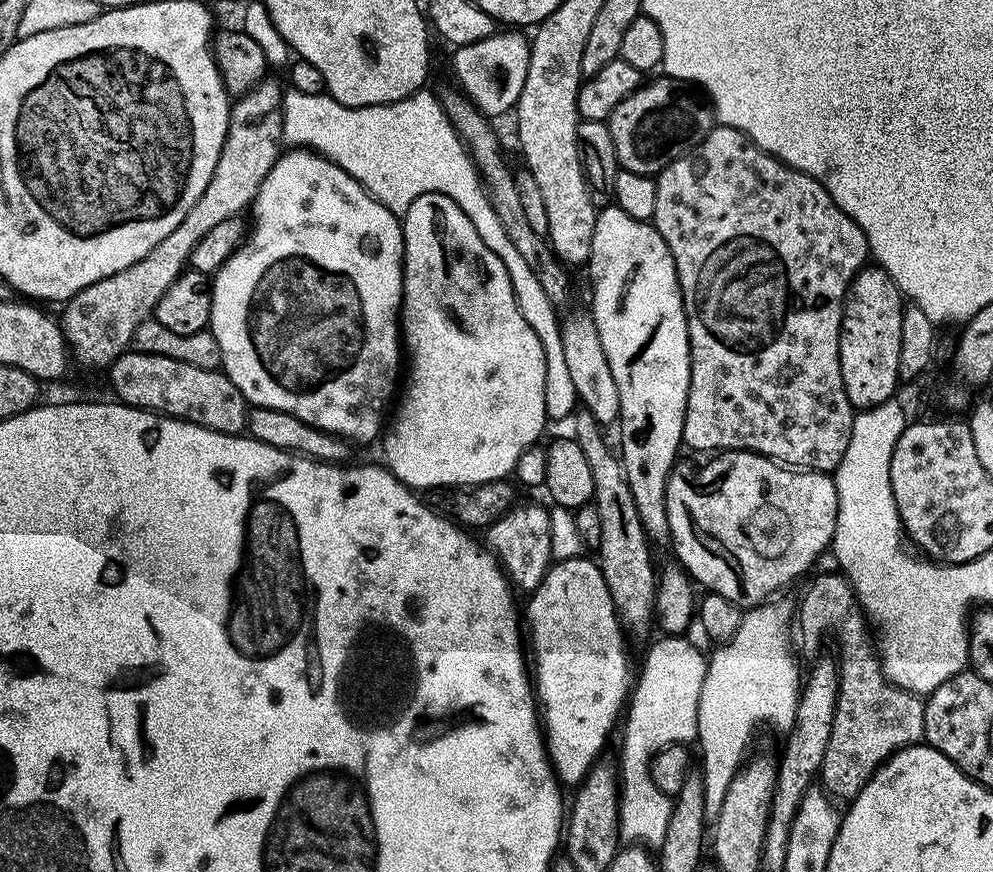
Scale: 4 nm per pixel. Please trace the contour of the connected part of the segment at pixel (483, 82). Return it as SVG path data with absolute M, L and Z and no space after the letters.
M502 30L482 42L455 49L452 56L452 70L458 80L457 85L472 104L489 118L515 107L521 96L529 70L531 41L520 30Z

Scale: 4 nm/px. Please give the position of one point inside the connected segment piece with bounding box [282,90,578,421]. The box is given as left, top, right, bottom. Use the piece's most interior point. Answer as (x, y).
(397, 152)

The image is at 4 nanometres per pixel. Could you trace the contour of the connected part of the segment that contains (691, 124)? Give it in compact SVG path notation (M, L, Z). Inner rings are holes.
M660 74L657 80L644 82L613 107L606 123L613 136L617 162L623 171L655 177L667 164L697 148L706 134L710 134L714 127L713 109L684 88L687 87L681 81Z

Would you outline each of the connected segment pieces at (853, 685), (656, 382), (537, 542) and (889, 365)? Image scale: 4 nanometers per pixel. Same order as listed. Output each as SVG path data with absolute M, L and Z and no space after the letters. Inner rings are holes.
M832 572L816 576L809 582L800 608L798 604L798 632L804 635L808 644L814 643L823 632L836 632L836 640L840 643L840 685L834 722L818 776L821 781L824 779L823 787L833 797L841 796L848 802L862 791L885 760L900 749L924 740L924 700L917 693L907 692L888 681L880 667L873 637L872 640L868 637L869 621L848 577Z
M609 206L599 209L596 217L592 257L588 260L586 271L592 275L590 311L596 319L602 350L606 350L606 362L610 362L610 374L614 374L620 395L618 455L634 494L644 531L653 545L667 545L672 535L670 522L666 518L666 486L678 463L676 444L678 448L678 442L684 439L684 415L690 386L688 319L684 313L684 299L676 277L674 258L651 223L630 218L630 214L622 209Z
M517 503L505 516L499 516L486 529L486 544L500 561L509 581L524 594L531 594L540 585L553 563L550 546L549 509L540 504Z
M865 266L860 269L848 285L844 301L844 317L840 327L840 365L846 398L850 398L853 409L873 408L897 395L896 384L900 380L898 362L902 346L902 314L906 297L890 274L879 266Z

